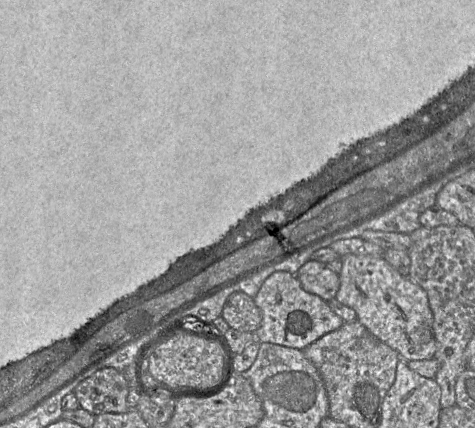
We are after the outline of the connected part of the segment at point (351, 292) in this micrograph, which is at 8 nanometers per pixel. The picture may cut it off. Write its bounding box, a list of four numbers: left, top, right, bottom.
[336,254,437,359]

